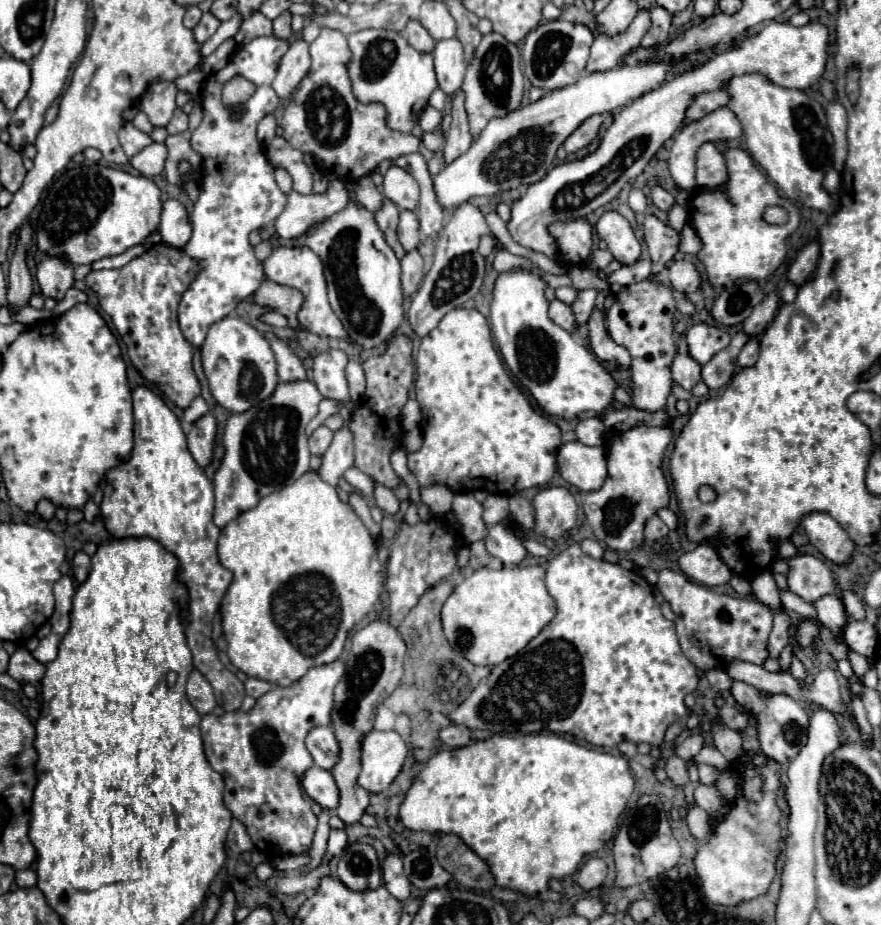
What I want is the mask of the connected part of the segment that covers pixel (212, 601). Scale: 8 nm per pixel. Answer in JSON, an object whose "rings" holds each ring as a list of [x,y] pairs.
{"rings":[[[149,388],[133,390],[135,446],[129,460],[111,468],[105,476],[101,516],[111,536],[149,536],[173,552],[179,562],[179,578],[189,588],[189,606],[183,612],[187,644],[193,654],[193,666],[209,680],[217,704],[227,712],[239,710],[245,698],[243,682],[229,672],[213,648],[211,626],[215,612],[233,580],[233,574],[221,566],[217,556],[219,528],[213,524],[213,484],[187,448],[185,434],[173,410]]]}

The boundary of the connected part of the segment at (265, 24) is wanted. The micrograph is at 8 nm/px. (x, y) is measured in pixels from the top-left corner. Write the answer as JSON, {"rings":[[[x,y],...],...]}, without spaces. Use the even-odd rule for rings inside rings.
{"rings":[[[255,12],[251,18],[243,20],[239,32],[235,34],[235,40],[241,44],[241,42],[251,42],[253,38],[259,38],[259,36],[271,36],[273,32],[273,26],[271,26],[271,20],[265,18],[261,12]]]}

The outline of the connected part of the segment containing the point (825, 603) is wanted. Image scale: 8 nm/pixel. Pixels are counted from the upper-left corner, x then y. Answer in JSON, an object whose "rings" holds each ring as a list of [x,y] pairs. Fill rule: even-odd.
{"rings":[[[821,596],[819,600],[813,602],[815,610],[817,610],[817,616],[819,616],[819,622],[829,628],[831,632],[837,632],[841,634],[847,618],[845,618],[845,608],[843,608],[843,602],[837,598],[837,596]]]}

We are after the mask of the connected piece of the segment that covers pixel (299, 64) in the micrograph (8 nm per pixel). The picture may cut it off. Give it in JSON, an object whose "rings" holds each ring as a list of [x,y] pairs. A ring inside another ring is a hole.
{"rings":[[[301,38],[293,40],[289,50],[285,52],[283,60],[279,62],[277,76],[273,80],[273,90],[279,98],[289,98],[293,90],[299,86],[303,76],[309,72],[311,58],[309,58],[309,44]]]}

